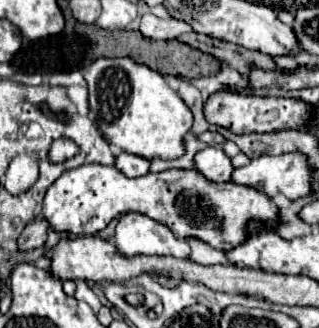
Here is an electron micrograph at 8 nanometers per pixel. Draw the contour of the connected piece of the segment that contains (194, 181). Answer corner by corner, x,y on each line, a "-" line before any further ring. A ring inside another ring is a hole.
83,164
65,170
45,192
41,216
55,232
75,236
93,236
101,232
115,216
125,212
139,212
167,226
177,238
197,238
215,250
229,252
251,238
249,222
259,220
267,230
275,230
279,208
269,196
255,188
235,182
215,184
197,170
165,170
159,174
145,174
127,178
115,166

